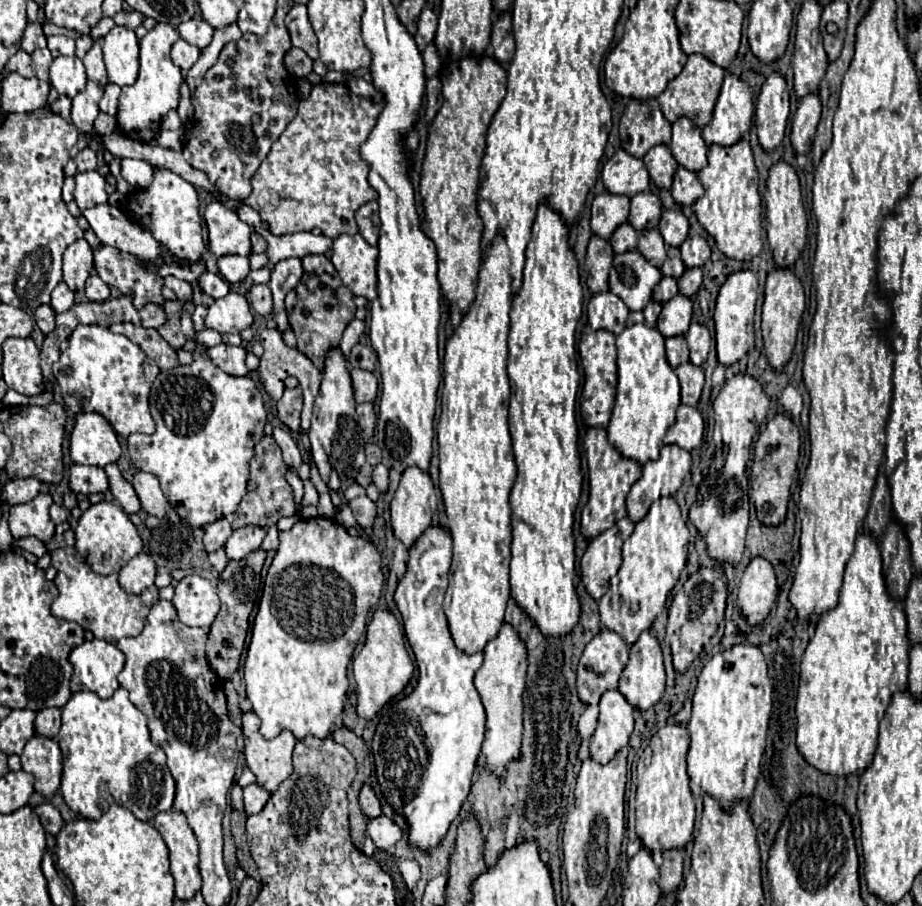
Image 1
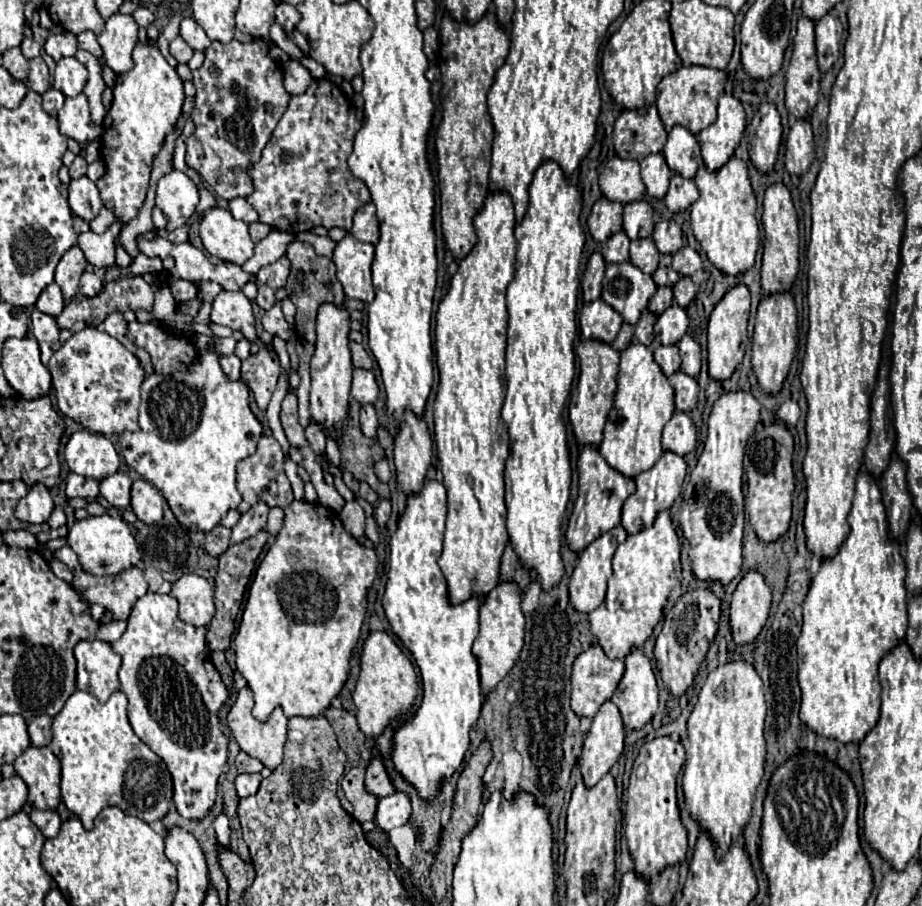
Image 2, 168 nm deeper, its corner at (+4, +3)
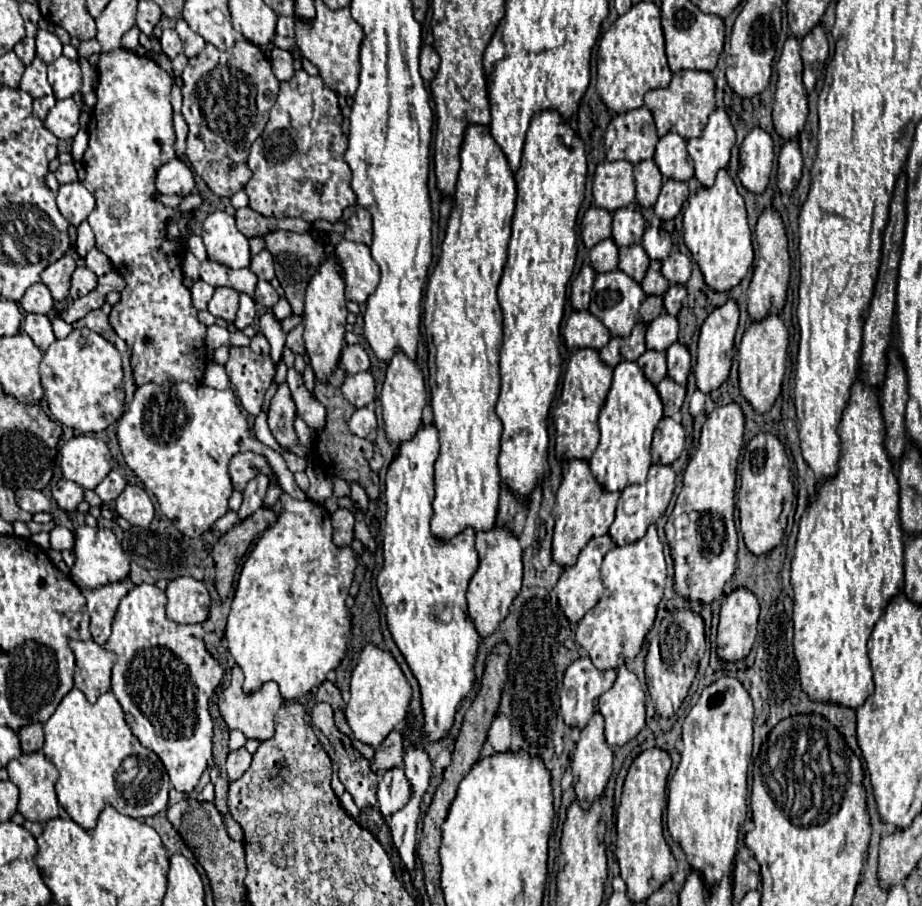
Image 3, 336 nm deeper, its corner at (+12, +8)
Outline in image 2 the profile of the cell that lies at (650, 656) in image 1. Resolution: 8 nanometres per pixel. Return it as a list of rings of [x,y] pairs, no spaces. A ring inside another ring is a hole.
[[[634,646],[626,656],[626,672],[612,696],[626,728],[642,728],[658,710],[658,684],[648,656]]]

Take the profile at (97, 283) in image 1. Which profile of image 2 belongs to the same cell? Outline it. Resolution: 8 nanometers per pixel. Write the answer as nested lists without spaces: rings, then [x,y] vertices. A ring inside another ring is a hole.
[[[84,272],[80,278],[80,294],[82,296],[98,296],[104,288],[104,282],[94,272]]]

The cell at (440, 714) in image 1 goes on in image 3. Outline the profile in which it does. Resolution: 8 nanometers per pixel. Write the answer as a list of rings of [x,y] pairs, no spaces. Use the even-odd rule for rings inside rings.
[[[420,425],[416,435],[402,441],[396,457],[386,471],[386,527],[384,527],[384,567],[378,573],[376,585],[386,605],[388,629],[410,665],[422,691],[424,709],[424,733],[428,741],[442,739],[450,733],[458,703],[470,693],[474,683],[474,659],[480,645],[480,635],[468,615],[466,591],[472,575],[478,569],[478,553],[474,549],[474,529],[466,527],[450,541],[442,541],[432,535],[432,499],[434,499],[434,461],[438,455],[438,431],[434,425]]]

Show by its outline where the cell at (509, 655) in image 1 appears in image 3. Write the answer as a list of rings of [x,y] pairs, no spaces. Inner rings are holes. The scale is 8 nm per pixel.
[[[494,525],[488,531],[476,533],[476,551],[480,555],[480,567],[474,573],[468,587],[468,611],[472,621],[482,637],[494,633],[500,625],[500,619],[508,615],[512,599],[520,593],[522,587],[522,547],[518,537],[508,527]]]

